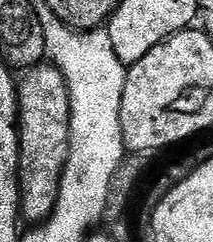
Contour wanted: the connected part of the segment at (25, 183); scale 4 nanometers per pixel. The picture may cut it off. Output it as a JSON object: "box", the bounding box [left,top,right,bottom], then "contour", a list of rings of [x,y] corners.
{"box":[18,64,70,223],"contour":[[[53,64],[31,66],[21,75],[18,91],[18,200],[27,223],[45,222],[54,210],[70,147],[70,93]]]}

